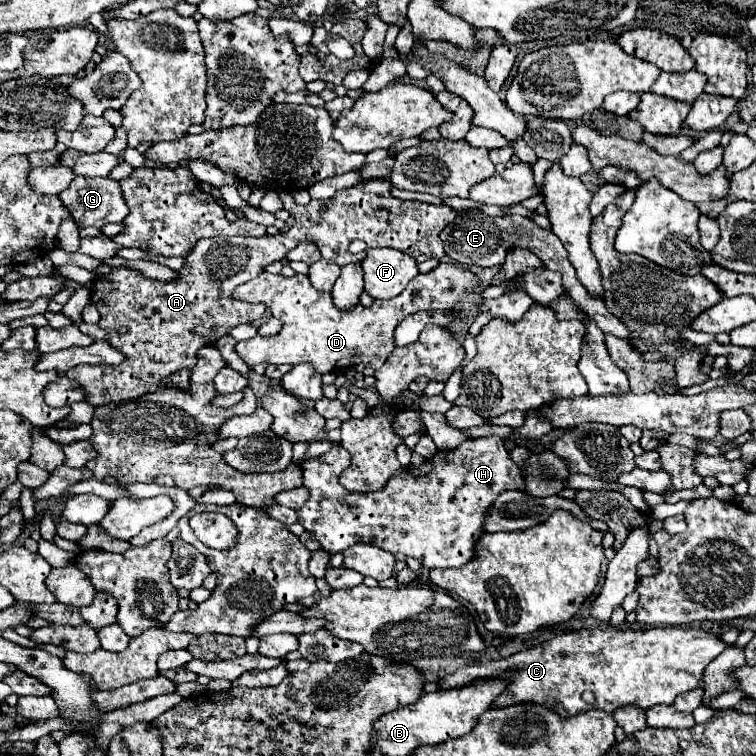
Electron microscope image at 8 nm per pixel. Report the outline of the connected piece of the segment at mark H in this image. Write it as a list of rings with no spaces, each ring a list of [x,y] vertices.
[[[499,436],[473,438],[465,440],[453,450],[437,452],[429,460],[419,466],[405,466],[397,470],[397,480],[389,480],[381,490],[369,492],[365,496],[357,496],[355,492],[347,492],[337,482],[339,474],[349,466],[349,452],[339,446],[333,448],[319,458],[313,458],[303,464],[303,486],[309,490],[309,500],[303,508],[297,510],[297,522],[311,532],[323,550],[329,554],[347,550],[349,546],[363,542],[375,544],[391,554],[405,554],[417,558],[425,568],[459,568],[473,560],[475,544],[481,538],[483,520],[497,500],[497,494],[505,490],[523,490],[525,482],[521,482],[521,470],[511,460],[505,440]]]

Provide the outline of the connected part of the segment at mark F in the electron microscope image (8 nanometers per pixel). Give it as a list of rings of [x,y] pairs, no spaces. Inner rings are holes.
[[[393,248],[367,250],[367,258],[361,266],[365,292],[375,300],[395,298],[405,290],[409,280],[419,274],[417,262]]]

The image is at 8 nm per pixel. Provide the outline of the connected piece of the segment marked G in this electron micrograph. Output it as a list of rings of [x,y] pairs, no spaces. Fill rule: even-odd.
[[[75,176],[59,196],[79,228],[123,222],[129,214],[125,200],[119,198],[119,182],[111,178]]]

